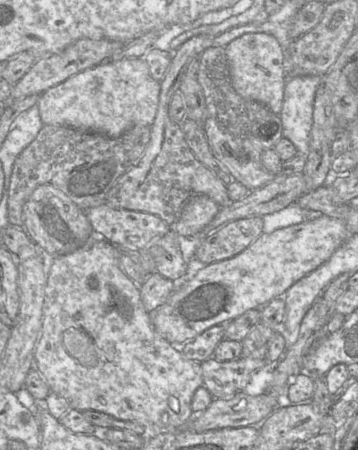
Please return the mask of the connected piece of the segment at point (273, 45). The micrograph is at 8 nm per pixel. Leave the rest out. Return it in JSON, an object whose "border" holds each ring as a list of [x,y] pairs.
{"border":[[[245,33],[225,46],[230,76],[235,91],[247,100],[260,102],[279,115],[287,81],[284,50],[278,40],[267,33]]]}

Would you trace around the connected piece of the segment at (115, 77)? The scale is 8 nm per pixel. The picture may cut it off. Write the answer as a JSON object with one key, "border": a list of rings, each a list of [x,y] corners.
{"border":[[[144,58],[105,61],[85,69],[43,92],[37,102],[44,125],[67,126],[118,138],[135,126],[151,126],[157,112],[160,82],[154,80]]]}

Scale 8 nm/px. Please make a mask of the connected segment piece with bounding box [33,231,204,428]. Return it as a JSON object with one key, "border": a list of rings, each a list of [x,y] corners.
{"border":[[[95,231],[87,242],[76,251],[54,257],[48,274],[43,305],[42,330],[34,350],[34,367],[44,378],[50,392],[65,398],[71,409],[85,411],[93,410],[114,418],[139,423],[155,424],[160,427],[182,428],[193,417],[192,399],[195,391],[204,385],[201,362],[187,358],[172,343],[163,338],[154,328],[151,314],[144,308],[140,287],[130,279],[119,266],[117,246],[107,241]]]}

